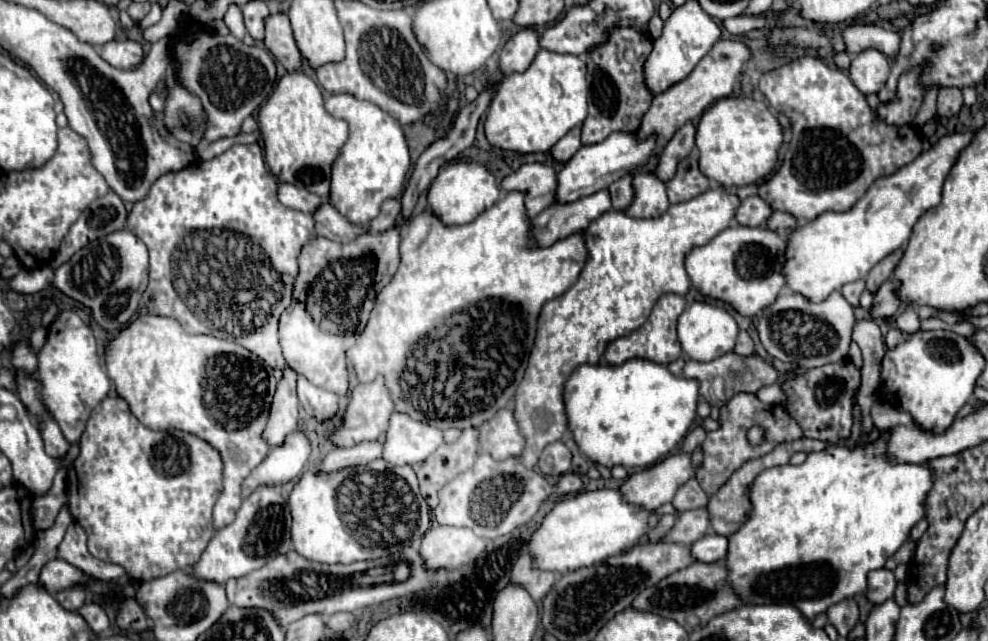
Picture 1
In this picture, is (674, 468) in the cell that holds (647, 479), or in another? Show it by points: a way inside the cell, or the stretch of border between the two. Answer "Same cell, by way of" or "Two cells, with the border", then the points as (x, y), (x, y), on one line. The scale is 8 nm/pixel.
Same cell, by way of (661, 475)

